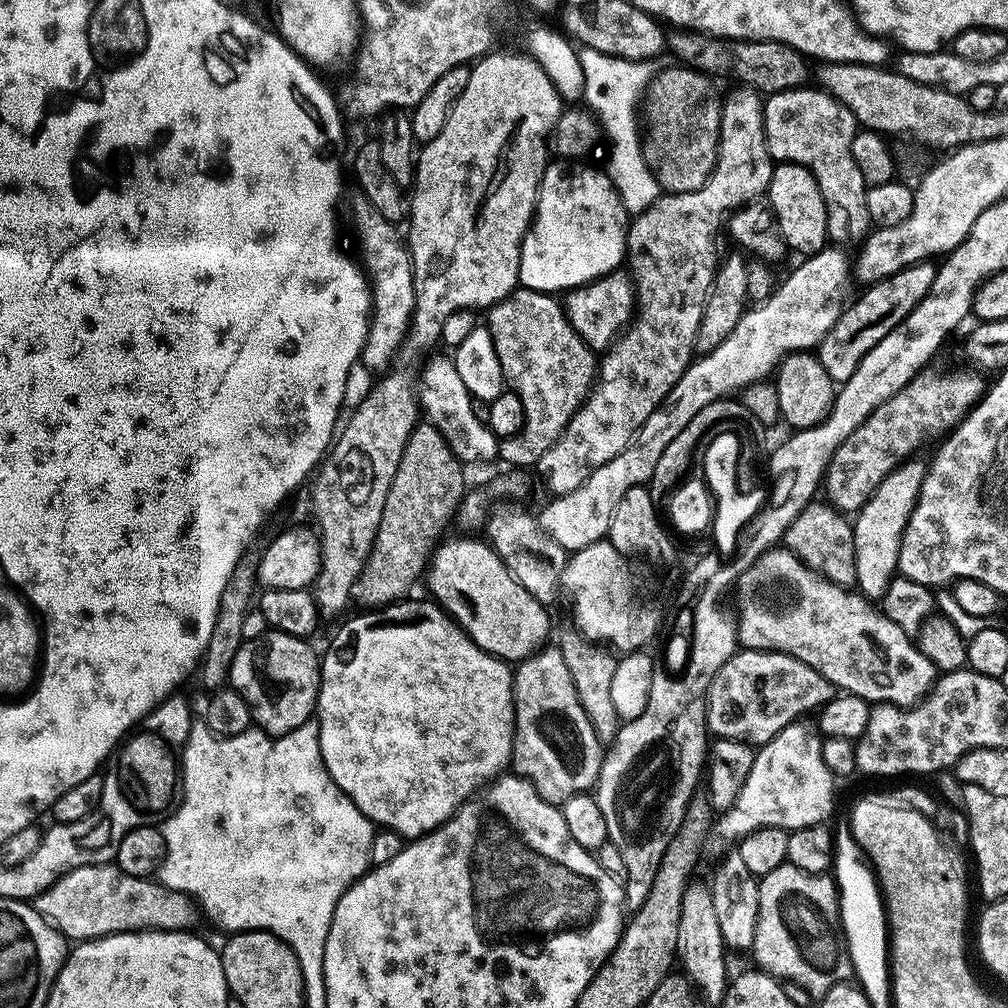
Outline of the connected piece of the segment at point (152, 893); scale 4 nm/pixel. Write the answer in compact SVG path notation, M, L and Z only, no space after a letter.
M115 863L91 864L66 873L54 886L50 886L34 901L36 913L52 928L57 928L69 941L101 940L104 936L117 936L120 932L183 932L193 927L198 908L180 892L146 876L126 874Z

